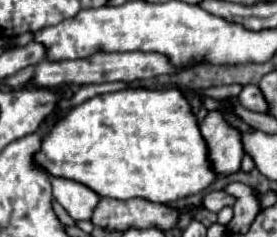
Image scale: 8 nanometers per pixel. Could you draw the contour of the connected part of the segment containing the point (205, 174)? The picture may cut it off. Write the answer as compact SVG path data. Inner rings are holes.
M125 89L97 95L73 107L41 137L35 165L53 177L83 183L97 195L119 201L141 197L153 203L171 203L187 195L203 193L217 179L207 159L207 145L199 133L197 117L191 113L189 101L179 89Z

